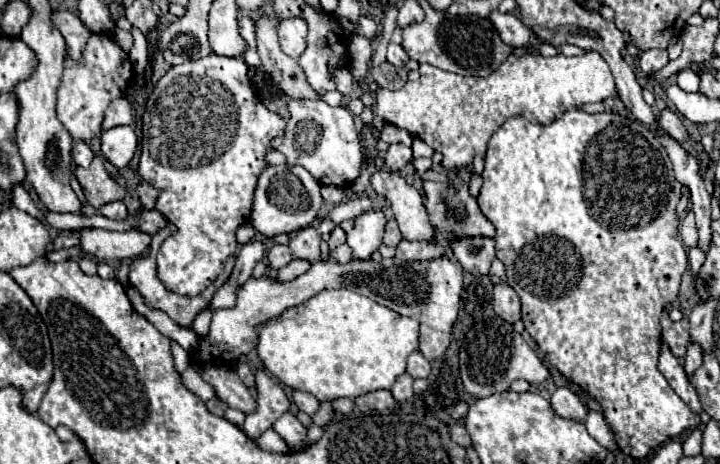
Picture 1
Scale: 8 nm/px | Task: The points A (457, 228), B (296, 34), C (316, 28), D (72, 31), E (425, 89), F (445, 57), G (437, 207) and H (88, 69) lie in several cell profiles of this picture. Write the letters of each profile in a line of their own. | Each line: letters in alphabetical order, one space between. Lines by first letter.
A G
B
C
D
E
F
H

